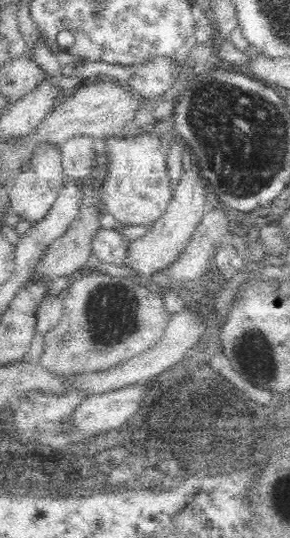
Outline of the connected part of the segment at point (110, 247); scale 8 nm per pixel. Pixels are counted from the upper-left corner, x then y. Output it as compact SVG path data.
M100 228L90 237L90 251L100 262L118 263L124 257L124 249L129 239L125 239L117 230Z

